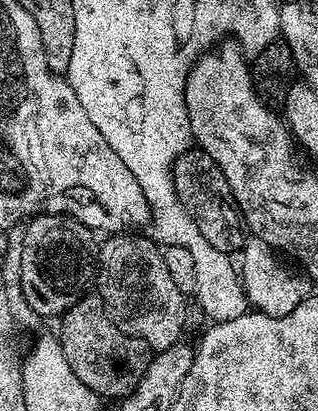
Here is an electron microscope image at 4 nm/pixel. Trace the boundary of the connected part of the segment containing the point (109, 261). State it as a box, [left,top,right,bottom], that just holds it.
[97,234,185,353]

